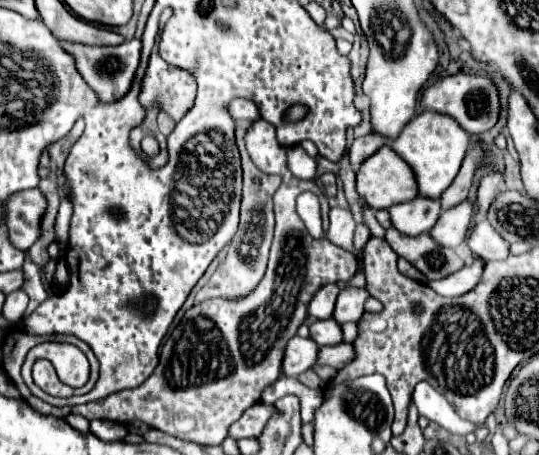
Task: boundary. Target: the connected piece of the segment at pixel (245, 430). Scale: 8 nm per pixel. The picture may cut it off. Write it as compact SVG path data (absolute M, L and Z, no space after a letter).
M254 404L250 406L238 422L230 426L230 436L238 438L258 438L260 430L264 430L264 422L268 422L270 414L274 414L274 406L268 404Z

